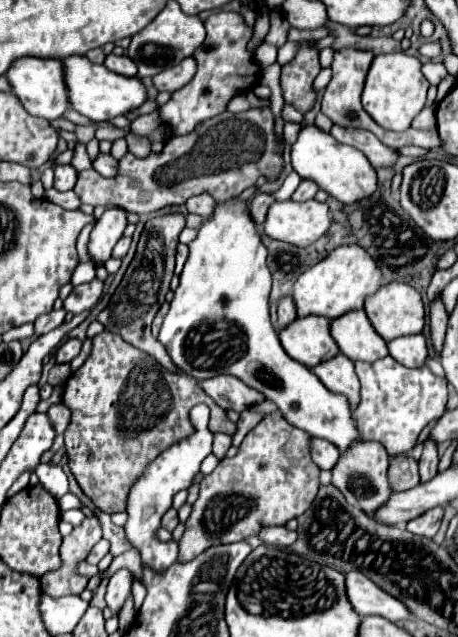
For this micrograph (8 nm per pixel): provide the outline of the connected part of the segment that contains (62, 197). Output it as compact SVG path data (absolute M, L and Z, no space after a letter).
M51 188L51 190L45 192L45 198L51 200L51 202L55 202L55 204L59 204L59 206L63 206L63 208L67 208L67 210L75 210L75 208L81 206L81 202L79 202L79 198L75 196L73 190L59 192L59 190Z

